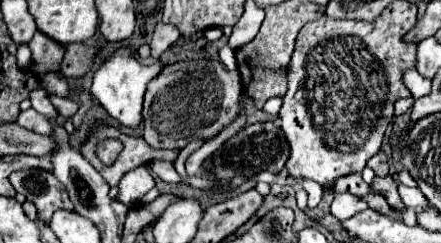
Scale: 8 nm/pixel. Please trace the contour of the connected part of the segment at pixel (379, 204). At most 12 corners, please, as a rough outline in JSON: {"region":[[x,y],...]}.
{"region":[[367,194],[365,200],[381,214],[389,210],[387,200],[379,194]]}

